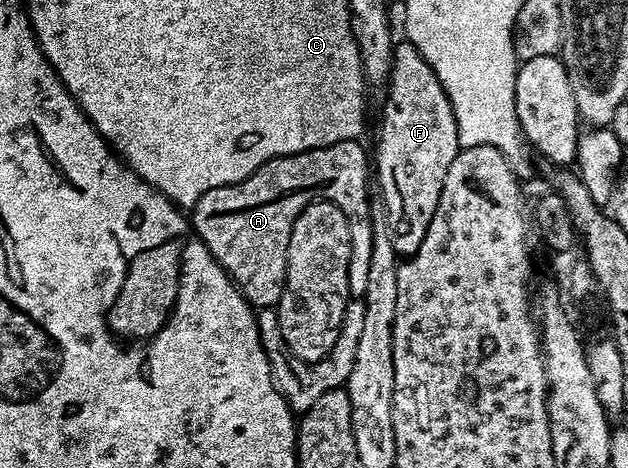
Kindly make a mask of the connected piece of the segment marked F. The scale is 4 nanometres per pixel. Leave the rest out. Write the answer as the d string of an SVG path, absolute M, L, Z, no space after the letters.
M401 41L393 46L387 91L376 155L374 151L374 175L380 178L379 194L388 214L390 241L394 241L397 256L407 257L422 245L442 193L442 181L446 181L446 169L462 148L446 89L413 43Z

